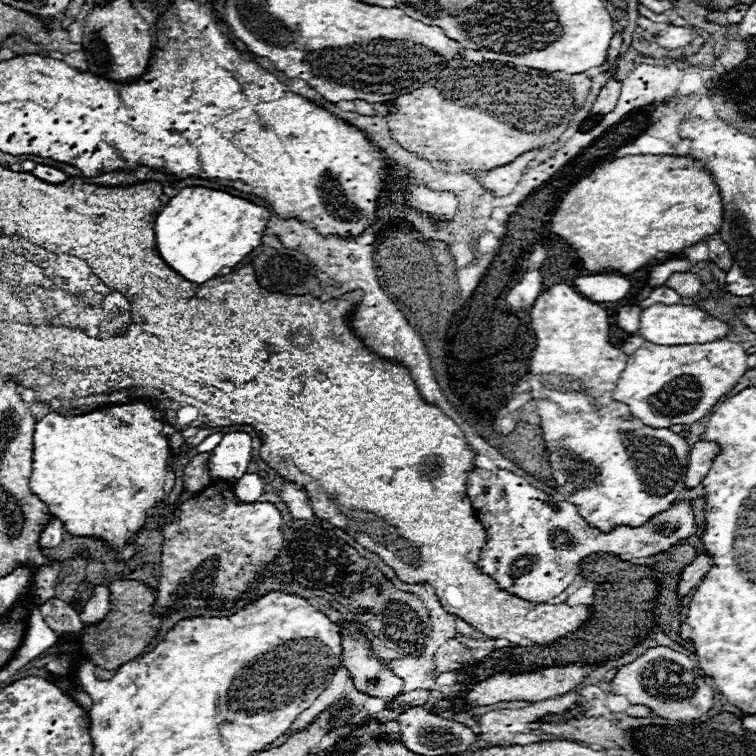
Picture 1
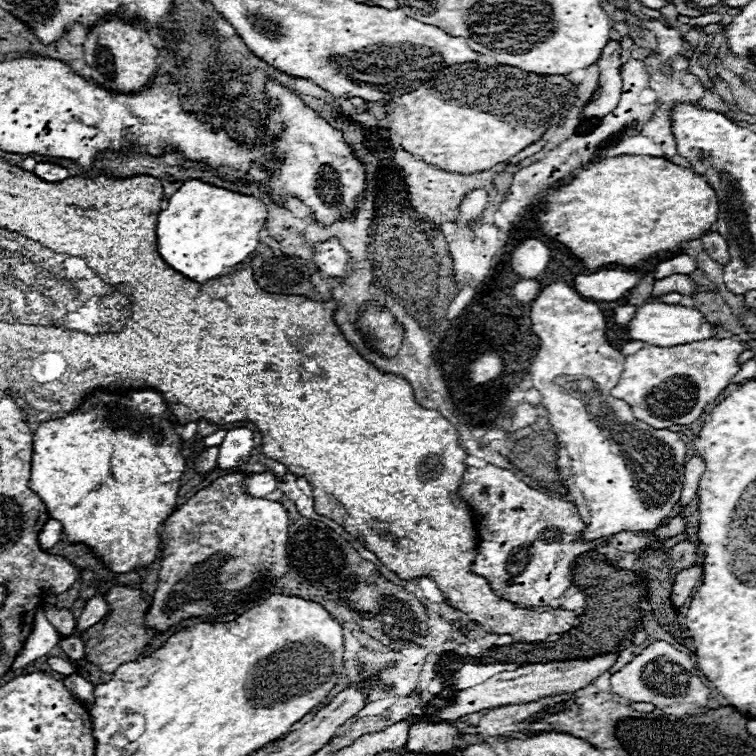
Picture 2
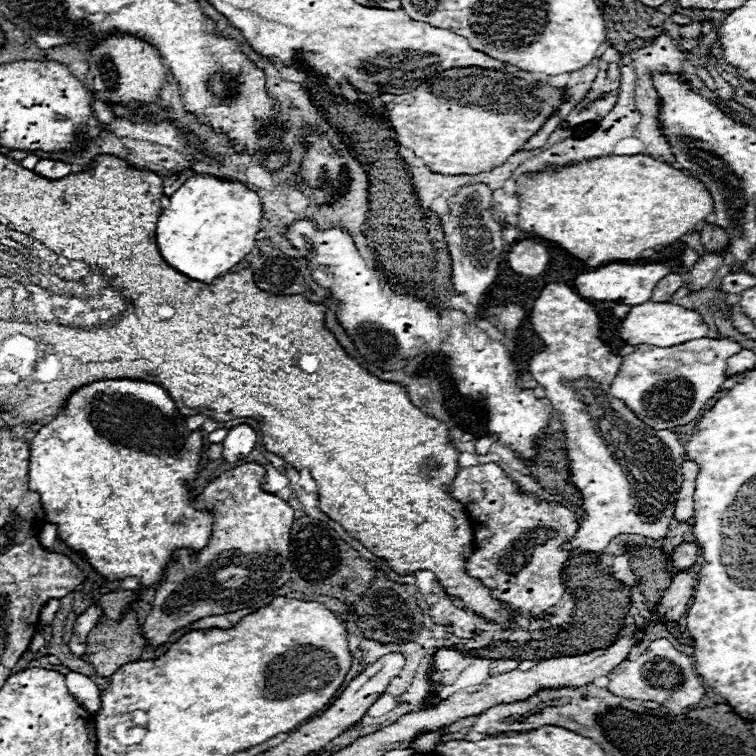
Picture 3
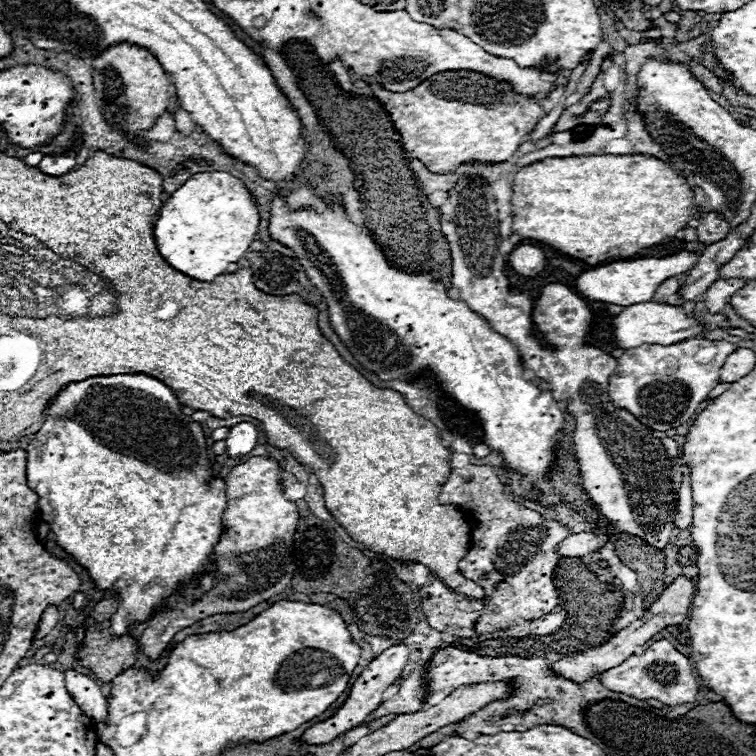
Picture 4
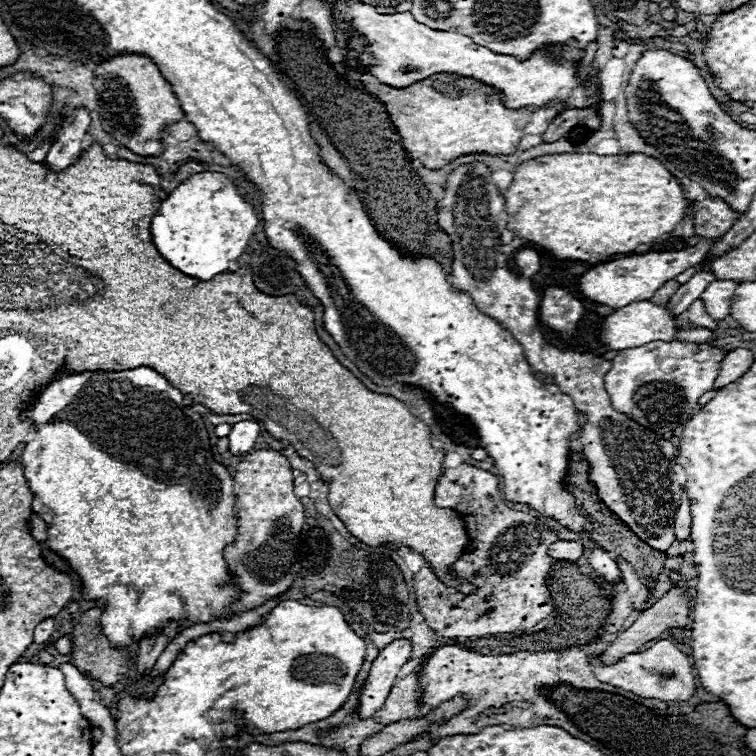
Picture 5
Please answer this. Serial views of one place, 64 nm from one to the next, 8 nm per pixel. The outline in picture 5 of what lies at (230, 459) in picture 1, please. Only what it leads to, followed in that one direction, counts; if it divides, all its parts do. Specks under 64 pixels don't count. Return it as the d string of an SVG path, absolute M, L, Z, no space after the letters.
M244 420L244 422L238 422L232 426L230 434L228 434L228 440L230 440L230 452L234 456L240 456L240 454L248 454L256 440L260 436L260 424L258 422L252 422L252 420Z

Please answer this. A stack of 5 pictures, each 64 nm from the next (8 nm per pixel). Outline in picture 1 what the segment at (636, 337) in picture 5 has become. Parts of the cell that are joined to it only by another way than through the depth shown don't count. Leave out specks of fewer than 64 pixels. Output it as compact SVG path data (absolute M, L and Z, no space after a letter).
M652 304L640 312L640 328L636 336L642 336L644 340L658 344L658 346L676 346L676 344L704 344L724 338L730 332L730 326L726 322L720 322L712 318L708 312L692 306L682 304Z

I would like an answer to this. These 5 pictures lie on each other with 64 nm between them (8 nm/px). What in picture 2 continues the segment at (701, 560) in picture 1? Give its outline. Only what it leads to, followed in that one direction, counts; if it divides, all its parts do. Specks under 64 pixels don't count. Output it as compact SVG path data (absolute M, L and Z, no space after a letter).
M692 566L692 568L686 568L680 574L676 574L676 580L672 586L674 590L670 594L670 602L672 602L674 610L680 610L686 604L686 600L692 596L694 588L700 582L700 576L702 576L702 566Z

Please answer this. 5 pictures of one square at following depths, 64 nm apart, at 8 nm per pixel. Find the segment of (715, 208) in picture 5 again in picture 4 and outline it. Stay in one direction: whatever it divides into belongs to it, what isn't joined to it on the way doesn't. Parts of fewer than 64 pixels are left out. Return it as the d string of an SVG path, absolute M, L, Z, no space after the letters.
M704 210L698 216L696 232L698 232L698 240L702 244L710 246L710 244L722 240L730 232L730 224L724 218L724 214L720 214L716 210Z

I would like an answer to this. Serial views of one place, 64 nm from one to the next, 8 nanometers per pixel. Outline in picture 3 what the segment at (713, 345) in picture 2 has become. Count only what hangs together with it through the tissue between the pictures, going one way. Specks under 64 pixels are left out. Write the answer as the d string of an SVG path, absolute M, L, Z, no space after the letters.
M698 338L670 348L640 344L632 354L622 356L622 366L610 386L610 394L622 400L644 424L654 430L684 426L700 418L704 404L726 380L726 360L742 348L732 340Z

